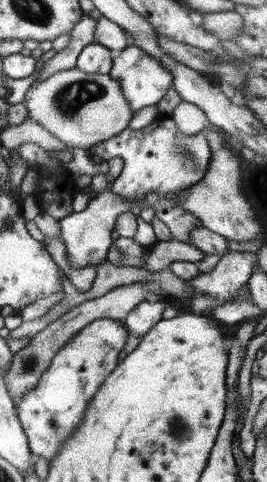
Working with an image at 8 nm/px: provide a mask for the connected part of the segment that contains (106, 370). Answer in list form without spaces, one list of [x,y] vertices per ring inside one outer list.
[[[99,319],[90,322],[54,356],[36,388],[22,396],[16,414],[34,458],[42,457],[49,462],[56,459],[58,451],[82,422],[96,391],[116,369],[118,355],[124,349],[129,335],[120,321]]]

